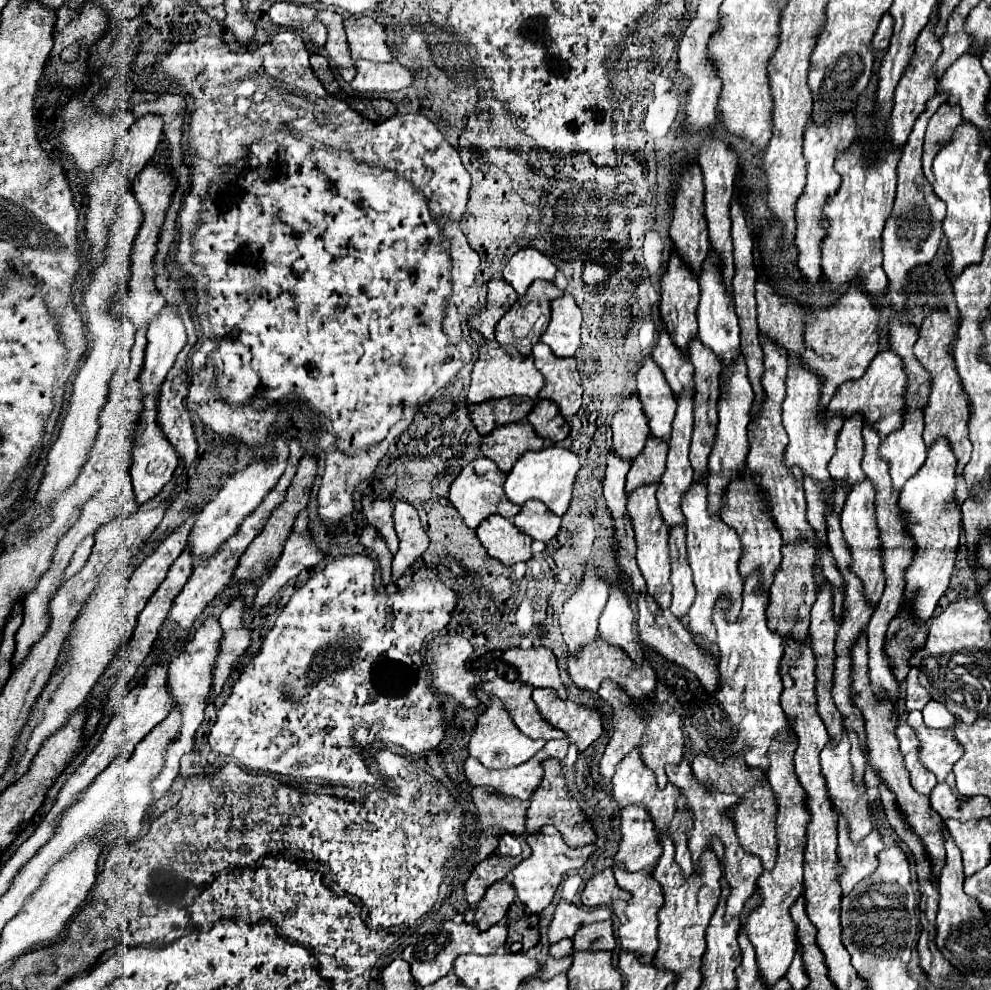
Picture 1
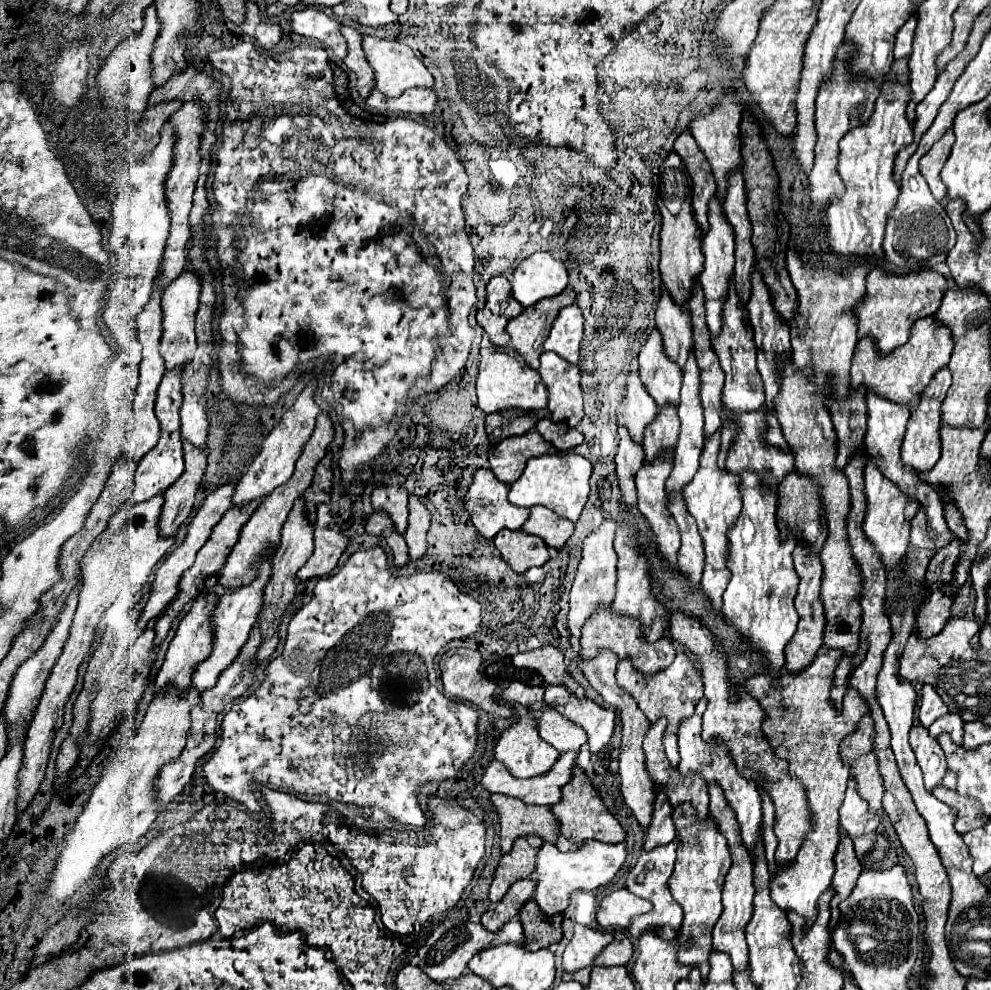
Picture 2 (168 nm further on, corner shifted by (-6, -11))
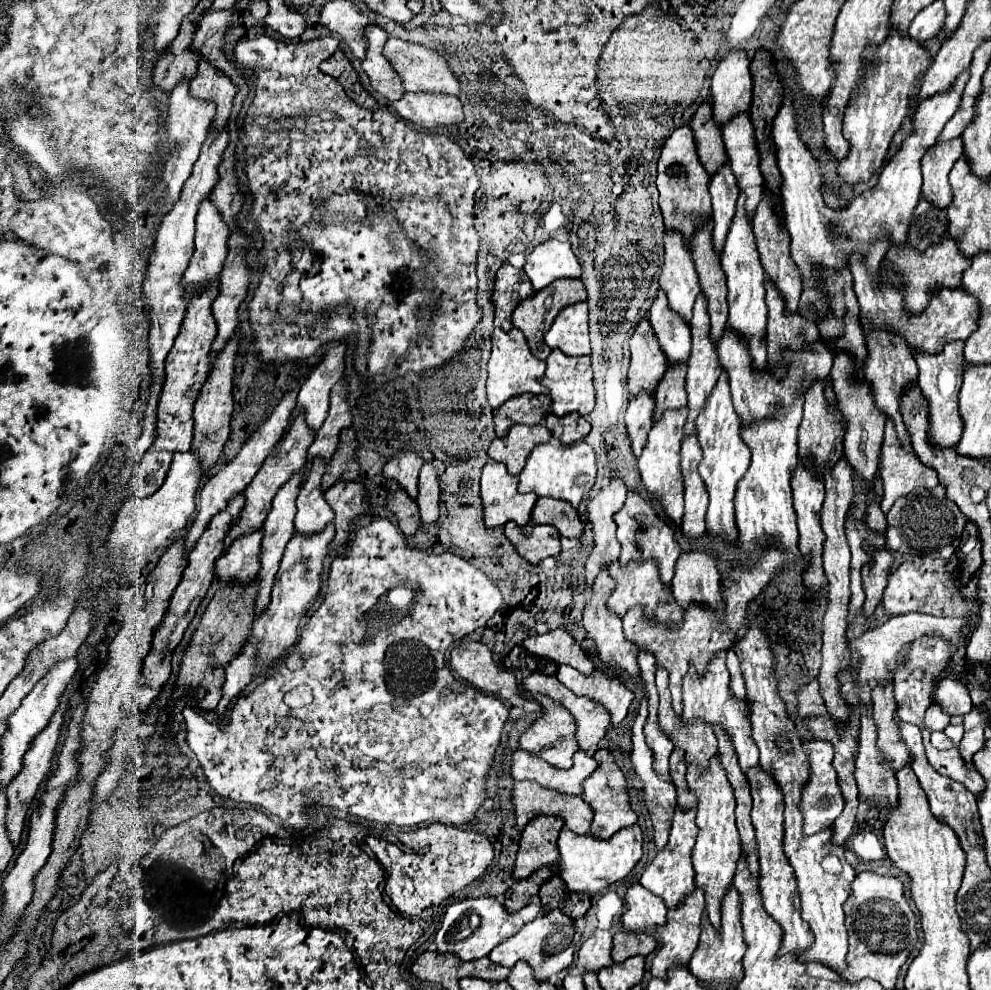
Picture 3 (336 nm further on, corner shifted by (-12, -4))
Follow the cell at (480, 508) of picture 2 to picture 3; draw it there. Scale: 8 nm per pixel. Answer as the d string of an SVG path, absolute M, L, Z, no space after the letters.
M487 461L481 473L481 499L487 527L501 527L507 521L527 525L537 495L517 493L517 477L509 475L503 463Z

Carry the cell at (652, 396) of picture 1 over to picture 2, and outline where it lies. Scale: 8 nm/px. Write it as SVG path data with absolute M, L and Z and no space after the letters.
M653 328L653 332L641 344L639 364L641 364L639 372L641 380L649 390L649 394L653 396L653 400L657 402L657 406L677 404L683 372L663 352L663 336L659 336L657 328Z

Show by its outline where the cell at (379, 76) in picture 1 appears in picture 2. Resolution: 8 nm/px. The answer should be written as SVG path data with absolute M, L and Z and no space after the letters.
M409 88L397 98L387 98L379 90L373 90L367 98L367 106L379 112L393 114L431 114L437 106L437 96L429 88Z

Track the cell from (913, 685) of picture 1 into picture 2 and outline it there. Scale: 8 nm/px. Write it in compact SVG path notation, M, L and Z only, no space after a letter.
M925 684L921 690L921 704L919 704L919 720L927 728L931 722L935 722L939 716L947 714L947 704L939 698L935 688L931 684Z

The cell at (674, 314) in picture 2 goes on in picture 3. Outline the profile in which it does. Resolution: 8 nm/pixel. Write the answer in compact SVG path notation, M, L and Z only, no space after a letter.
M665 233L665 261L659 285L669 299L669 309L689 323L691 309L701 289L697 285L691 253L681 245L681 237L669 237L669 233Z

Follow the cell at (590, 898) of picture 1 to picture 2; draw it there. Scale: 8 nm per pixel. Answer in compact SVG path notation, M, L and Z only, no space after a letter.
M627 888L605 896L597 912L597 922L605 930L627 930L635 916L651 912L651 902L631 894Z

